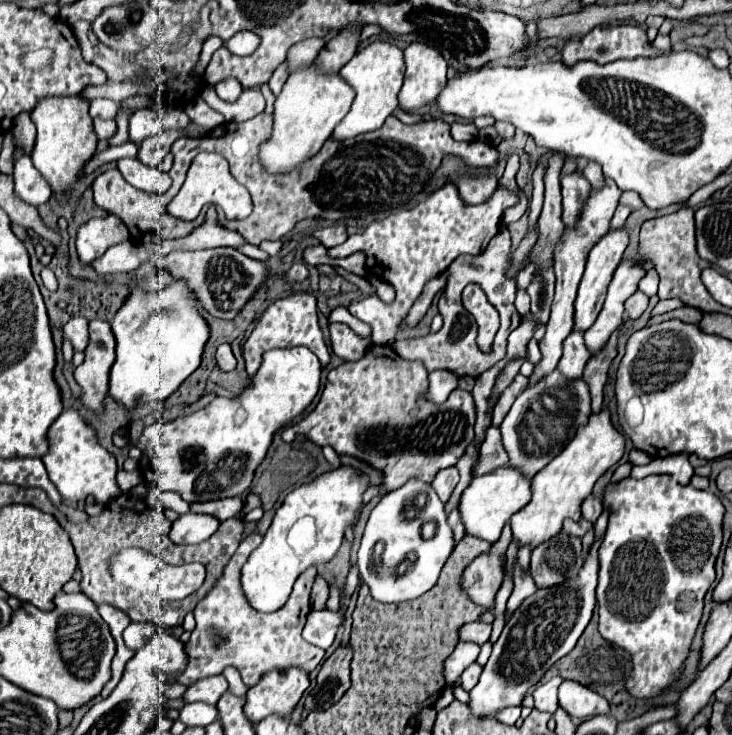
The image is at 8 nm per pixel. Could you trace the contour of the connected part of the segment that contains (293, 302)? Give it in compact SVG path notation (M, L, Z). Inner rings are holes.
M297 292L295 295L277 299L275 303L271 303L267 307L267 311L259 319L255 331L251 333L251 337L243 345L243 357L245 357L245 365L247 365L247 375L253 377L257 373L257 369L261 367L265 351L275 349L275 347L297 347L297 345L309 347L319 357L319 363L321 363L323 369L329 365L331 355L329 355L327 345L325 345L321 327L319 327L317 307L313 305L311 293L309 292Z

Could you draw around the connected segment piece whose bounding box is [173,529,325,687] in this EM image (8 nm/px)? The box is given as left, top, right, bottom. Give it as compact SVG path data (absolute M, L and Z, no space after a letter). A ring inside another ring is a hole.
M255 529L249 531L235 555L225 565L225 571L217 579L215 587L197 603L193 611L197 625L191 631L191 639L183 647L189 663L183 671L173 677L173 681L189 685L201 677L219 675L225 671L225 667L235 667L241 673L243 683L247 687L253 687L261 681L265 673L273 669L283 671L293 665L299 665L311 673L321 663L325 655L323 649L307 643L301 637L307 619L305 615L311 611L310 596L317 575L315 567L308 568L296 579L289 601L285 603L285 607L281 607L281 611L261 615L259 611L253 611L253 607L249 607L249 603L245 603L241 595L241 565L261 543L261 539L263 537Z

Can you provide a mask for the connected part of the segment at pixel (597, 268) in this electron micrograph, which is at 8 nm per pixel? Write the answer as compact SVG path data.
M615 229L615 231L609 231L605 237L601 237L601 241L593 247L593 251L589 253L589 261L587 261L587 267L585 267L585 273L583 273L583 279L579 283L579 293L577 293L577 299L575 299L575 327L577 331L587 331L587 327L591 327L591 323L597 319L601 307L603 307L603 301L605 301L605 293L607 293L607 287L611 283L611 277L623 257L623 251L625 247L629 245L629 233L627 229Z

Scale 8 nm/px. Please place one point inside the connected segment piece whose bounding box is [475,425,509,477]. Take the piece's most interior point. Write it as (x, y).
(493, 455)

